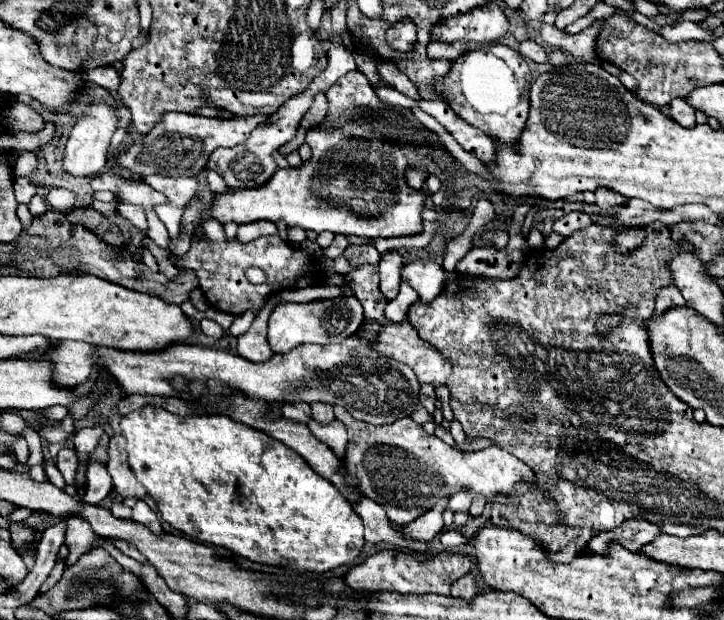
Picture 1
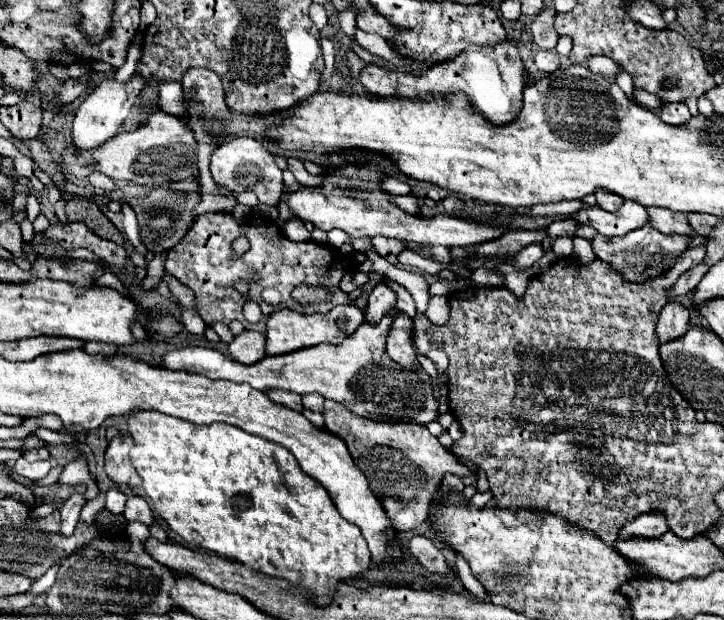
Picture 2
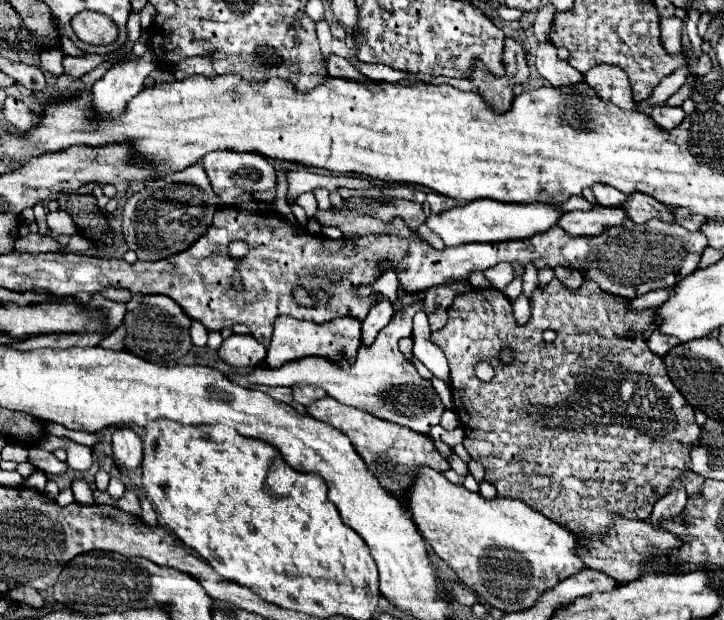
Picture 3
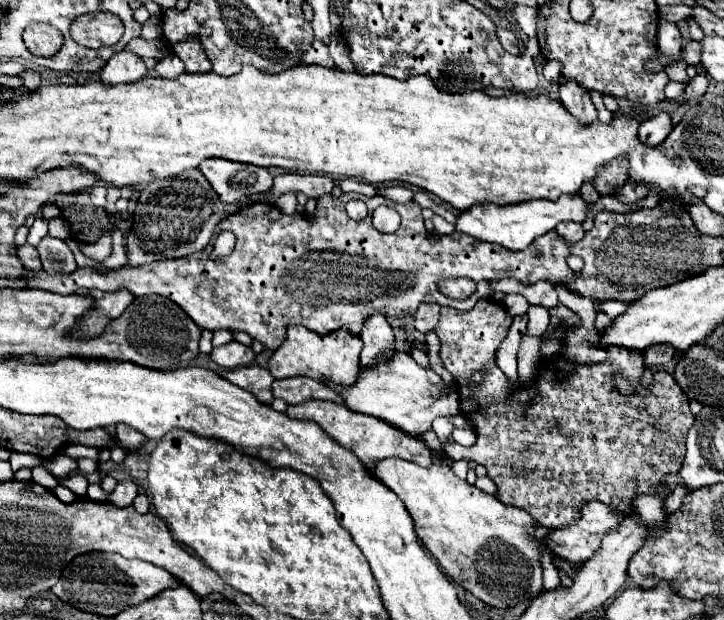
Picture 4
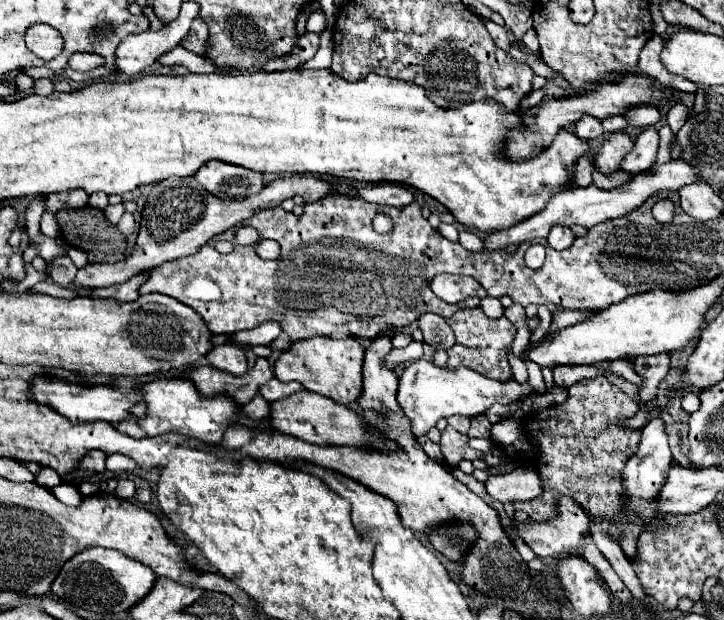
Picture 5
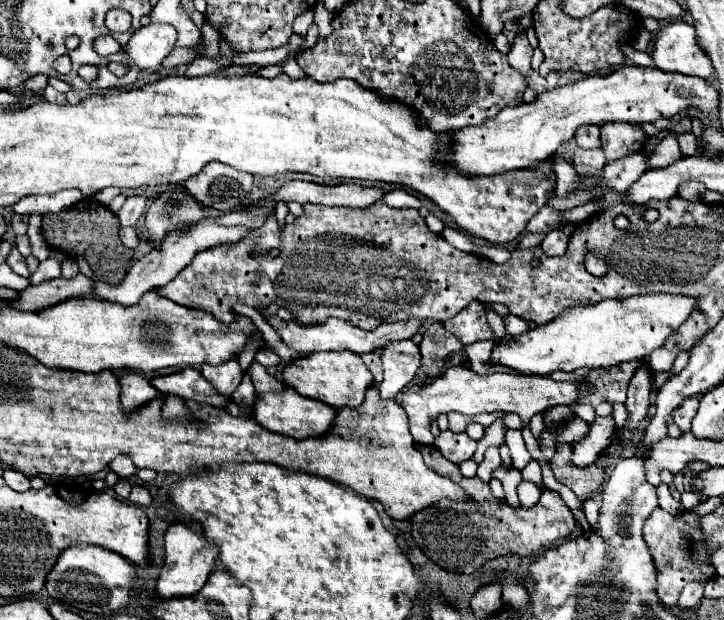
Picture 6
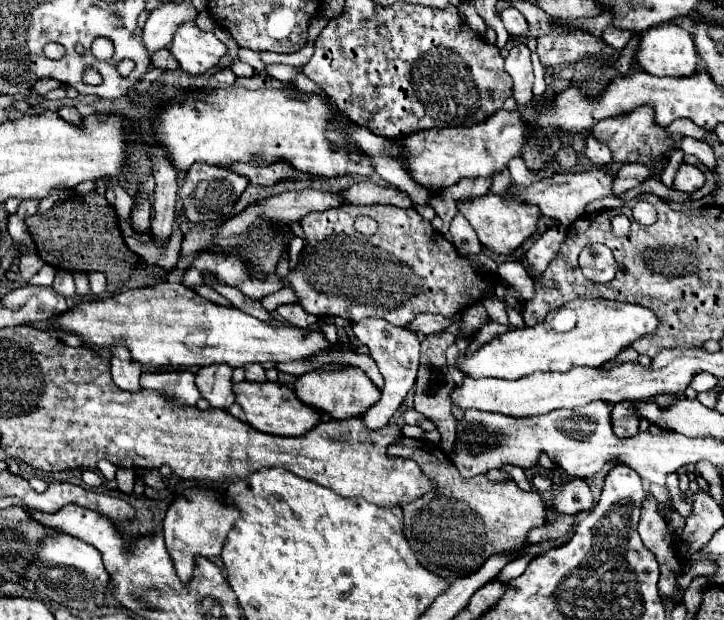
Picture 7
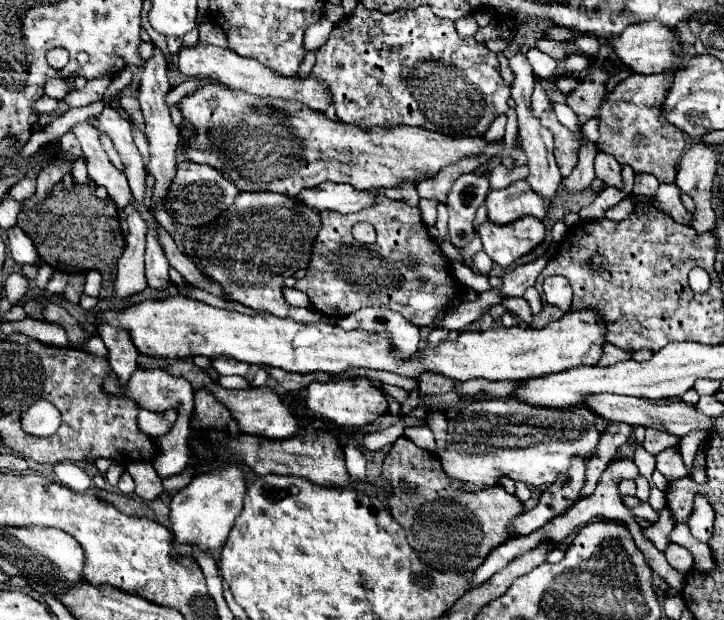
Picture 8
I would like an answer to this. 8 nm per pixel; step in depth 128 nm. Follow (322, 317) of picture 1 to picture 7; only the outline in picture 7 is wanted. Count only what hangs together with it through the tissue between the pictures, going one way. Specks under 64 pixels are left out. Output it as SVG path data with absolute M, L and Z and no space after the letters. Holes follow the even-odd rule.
M344 366L336 370L322 370L322 368L310 370L296 378L294 392L304 404L318 408L322 412L328 412L336 420L346 420L346 418L364 414L376 400L380 400L380 390L358 366Z

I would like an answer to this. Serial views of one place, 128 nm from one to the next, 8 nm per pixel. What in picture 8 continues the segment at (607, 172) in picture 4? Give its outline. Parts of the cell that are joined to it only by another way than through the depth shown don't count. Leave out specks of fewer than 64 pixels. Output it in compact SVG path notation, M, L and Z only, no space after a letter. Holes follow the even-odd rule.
M668 70L652 76L628 76L626 80L616 84L598 112L600 138L596 146L612 154L620 164L632 166L636 174L654 174L660 182L674 182L676 164L686 144L684 132L680 132L674 124L668 124L668 120L660 116L660 104L664 100L664 92L670 88L672 74L674 72Z

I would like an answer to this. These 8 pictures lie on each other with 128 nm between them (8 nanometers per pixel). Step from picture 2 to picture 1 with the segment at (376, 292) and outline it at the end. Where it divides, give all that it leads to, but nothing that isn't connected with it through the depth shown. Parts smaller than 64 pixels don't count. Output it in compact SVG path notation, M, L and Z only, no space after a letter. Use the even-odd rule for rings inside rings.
M388 250L382 254L380 260L380 292L392 300L398 296L398 286L400 286L400 272L404 268L404 258L396 250Z

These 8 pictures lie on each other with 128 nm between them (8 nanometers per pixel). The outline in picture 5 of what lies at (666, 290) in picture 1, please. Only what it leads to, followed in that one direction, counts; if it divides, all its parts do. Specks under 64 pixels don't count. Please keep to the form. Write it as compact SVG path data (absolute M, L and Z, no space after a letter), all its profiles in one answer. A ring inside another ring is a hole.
M652 354L652 356L636 356L634 358L636 374L646 378L646 384L640 388L640 398L644 402L652 400L658 392L658 384L670 370L670 354Z

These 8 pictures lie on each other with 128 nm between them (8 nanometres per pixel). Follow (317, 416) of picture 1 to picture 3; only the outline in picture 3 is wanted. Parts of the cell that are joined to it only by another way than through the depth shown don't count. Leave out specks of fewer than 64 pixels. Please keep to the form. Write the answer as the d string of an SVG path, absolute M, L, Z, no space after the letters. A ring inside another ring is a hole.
M294 384L292 386L294 390L294 400L304 404L304 406L310 406L312 402L320 400L326 396L326 392L322 388L316 388L316 386L306 386L306 384Z

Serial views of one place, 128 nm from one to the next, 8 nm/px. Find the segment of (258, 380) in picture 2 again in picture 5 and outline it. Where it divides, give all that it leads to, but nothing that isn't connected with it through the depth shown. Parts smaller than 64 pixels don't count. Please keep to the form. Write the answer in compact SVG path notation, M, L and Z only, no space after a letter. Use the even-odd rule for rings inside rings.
M416 360L410 362L410 366L404 368L400 374L400 384L398 384L398 404L404 416L412 424L414 436L424 436L440 418L448 416L478 416L484 414L494 402L500 404L510 404L516 402L520 396L526 396L534 392L530 384L518 384L516 380L490 380L470 368L460 366L458 370L448 370L448 368L438 368L428 360Z

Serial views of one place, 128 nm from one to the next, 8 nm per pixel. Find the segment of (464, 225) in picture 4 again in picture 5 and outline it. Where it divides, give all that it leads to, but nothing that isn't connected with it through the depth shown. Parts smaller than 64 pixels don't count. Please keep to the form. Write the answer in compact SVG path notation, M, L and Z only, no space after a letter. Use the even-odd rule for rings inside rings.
M670 160L658 168L652 168L648 174L636 176L636 180L632 180L632 184L624 184L624 188L600 190L596 186L588 186L588 188L574 186L574 188L568 188L568 192L558 192L556 196L552 196L552 200L548 202L548 206L542 212L510 226L508 230L488 232L482 240L488 250L504 250L506 246L518 246L518 244L524 244L524 242L530 242L536 238L546 238L550 228L556 224L560 224L560 226L582 224L586 228L592 228L608 218L618 218L618 216L638 208L646 198L654 196L660 190L678 190L680 186L692 184L692 182L698 182L696 172L692 172L692 168L688 168L688 164L684 164L682 160Z

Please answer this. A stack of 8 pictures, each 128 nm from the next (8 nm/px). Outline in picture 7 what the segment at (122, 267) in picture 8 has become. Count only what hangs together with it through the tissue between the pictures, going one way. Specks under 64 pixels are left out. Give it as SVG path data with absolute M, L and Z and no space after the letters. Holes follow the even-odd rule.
M142 200L138 204L138 208L134 208L132 212L132 226L136 232L142 232L142 234L148 234L150 232L150 200Z

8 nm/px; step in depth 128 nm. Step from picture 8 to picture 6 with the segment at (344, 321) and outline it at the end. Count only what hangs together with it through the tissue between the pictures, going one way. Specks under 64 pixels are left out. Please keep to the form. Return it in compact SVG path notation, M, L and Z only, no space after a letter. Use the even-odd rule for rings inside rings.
M400 340L384 346L382 354L384 380L380 384L380 394L384 398L396 398L416 376L420 366L420 350L412 340Z

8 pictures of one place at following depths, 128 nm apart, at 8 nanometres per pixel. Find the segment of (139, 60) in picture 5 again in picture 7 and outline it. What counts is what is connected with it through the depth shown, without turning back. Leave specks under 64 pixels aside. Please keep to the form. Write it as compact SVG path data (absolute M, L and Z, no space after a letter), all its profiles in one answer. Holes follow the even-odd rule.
M168 2L158 6L154 12L150 12L142 30L142 42L148 54L152 56L154 52L166 48L172 42L180 22L194 20L196 14L198 14L196 8L188 2L182 2L182 4Z

